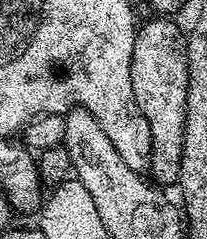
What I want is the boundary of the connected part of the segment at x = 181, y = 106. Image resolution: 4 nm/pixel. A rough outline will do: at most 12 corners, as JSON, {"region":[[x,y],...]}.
{"region":[[152,16],[134,36],[130,84],[150,124],[147,173],[180,181],[188,40]]}

